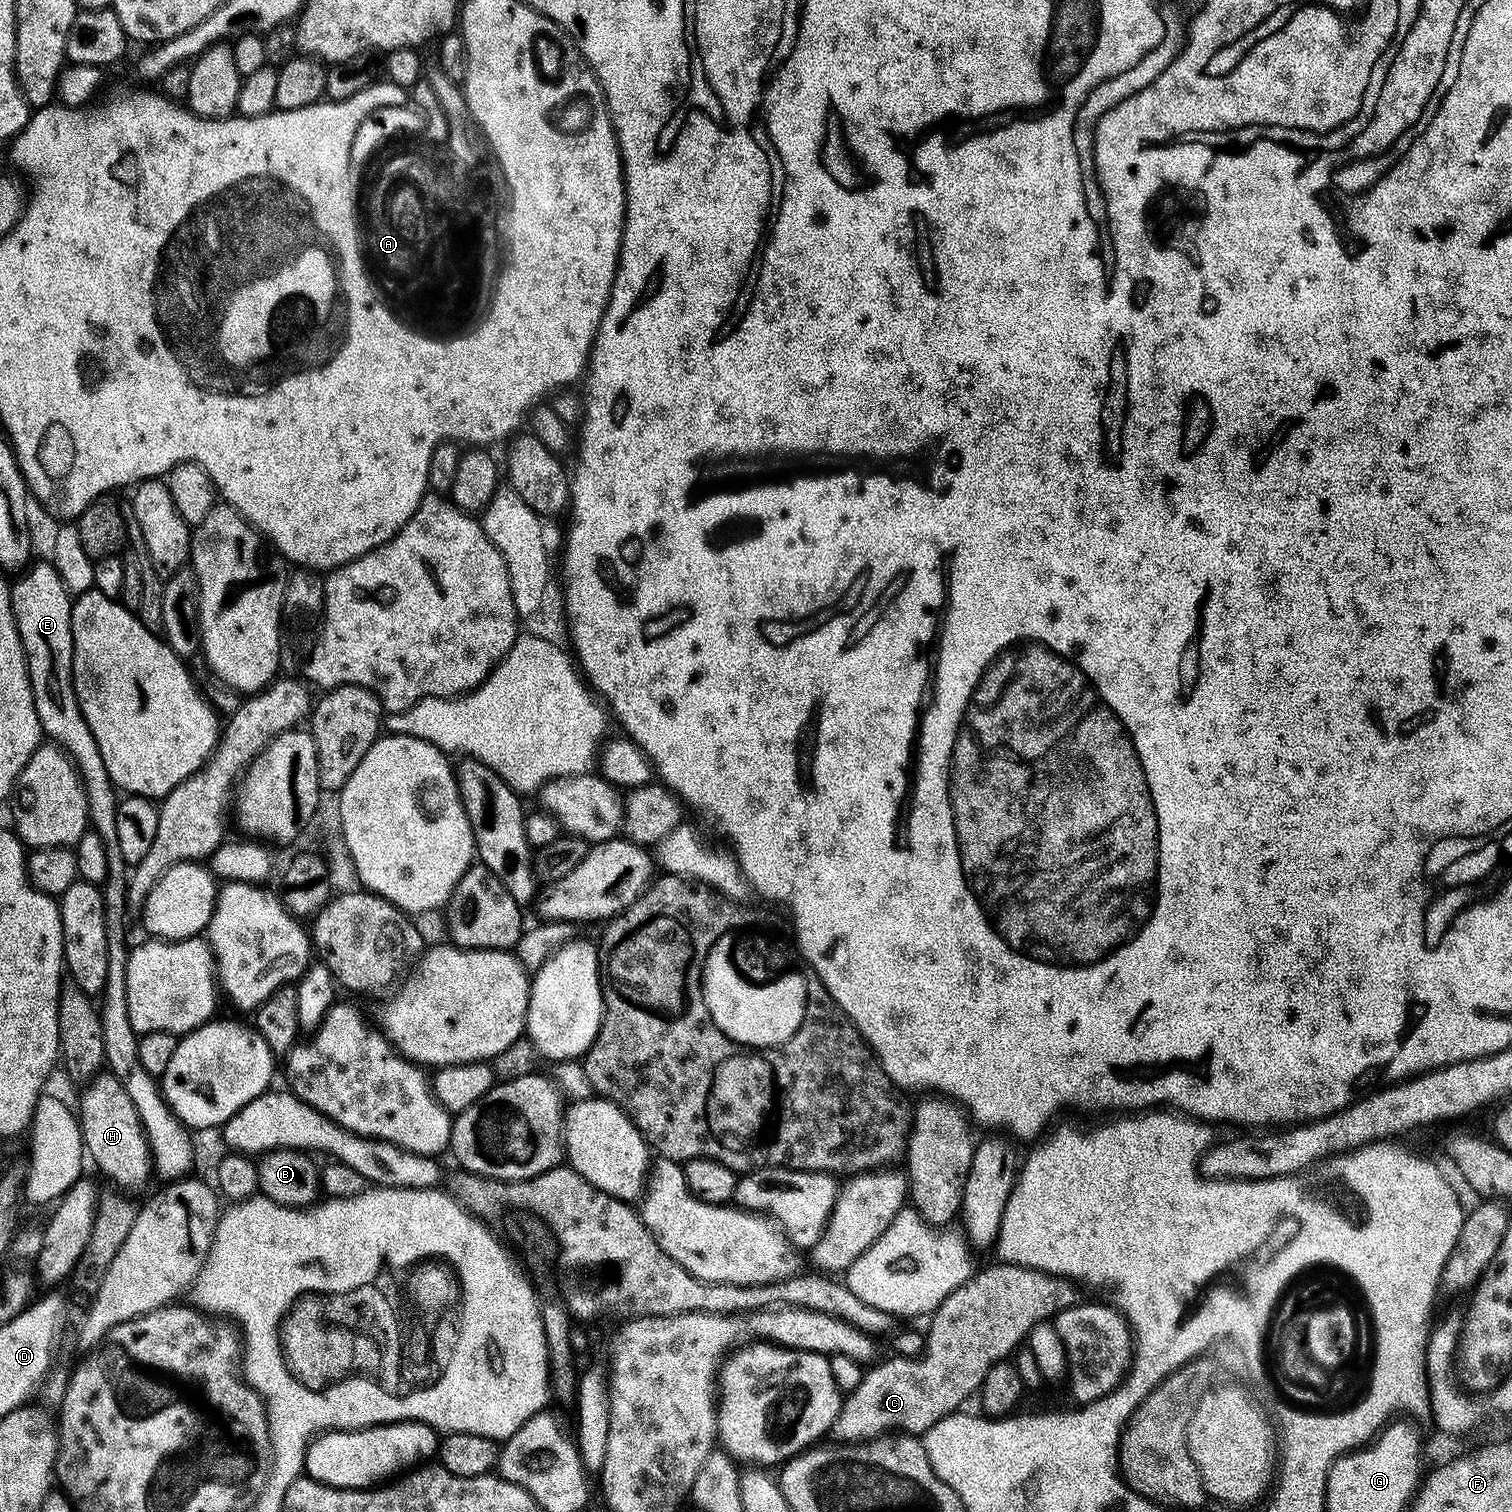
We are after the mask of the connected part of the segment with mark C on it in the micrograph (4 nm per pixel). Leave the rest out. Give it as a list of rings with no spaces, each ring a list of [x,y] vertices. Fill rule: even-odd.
[[[995,1262],[989,1268],[973,1271],[973,1274],[966,1283],[958,1286],[958,1290],[954,1290],[945,1298],[942,1303],[936,1308],[935,1312],[931,1313],[930,1320],[932,1325],[926,1329],[927,1340],[925,1342],[923,1354],[919,1356],[902,1356],[897,1354],[890,1355],[889,1360],[881,1359],[879,1362],[873,1363],[867,1369],[862,1378],[862,1382],[858,1382],[858,1386],[853,1392],[847,1393],[843,1397],[840,1405],[840,1413],[835,1422],[832,1423],[832,1430],[830,1433],[831,1439],[836,1442],[843,1442],[846,1444],[859,1444],[865,1440],[874,1440],[877,1436],[883,1436],[891,1433],[893,1430],[899,1430],[904,1434],[923,1434],[930,1430],[930,1426],[934,1426],[942,1418],[951,1416],[952,1413],[961,1411],[965,1407],[964,1404],[968,1399],[975,1397],[981,1391],[984,1379],[990,1372],[990,1368],[998,1363],[1000,1360],[1007,1360],[1013,1355],[1027,1341],[1029,1332],[1036,1323],[1044,1321],[1051,1321],[1057,1313],[1065,1312],[1067,1308],[1072,1307],[1081,1299],[1080,1292],[1075,1283],[1066,1276],[1051,1276],[1049,1272],[1043,1272],[1037,1268],[1027,1268],[1026,1266],[1018,1266],[1017,1264],[1005,1264],[1003,1262]]]

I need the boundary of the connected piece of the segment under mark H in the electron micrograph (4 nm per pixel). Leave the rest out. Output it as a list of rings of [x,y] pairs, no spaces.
[[[101,1070],[83,1085],[84,1093],[80,1096],[78,1119],[80,1132],[84,1136],[84,1147],[90,1160],[100,1167],[101,1172],[114,1180],[117,1187],[124,1190],[140,1188],[153,1175],[152,1151],[148,1148],[148,1138],[144,1134],[144,1123],[138,1118],[138,1110],[134,1110],[134,1102],[130,1102],[130,1094],[126,1094],[124,1081],[119,1080],[111,1070]]]

